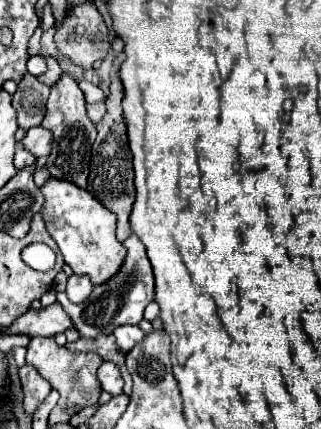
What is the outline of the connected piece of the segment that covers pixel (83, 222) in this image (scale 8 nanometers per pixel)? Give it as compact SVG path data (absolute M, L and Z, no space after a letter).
M51 177L41 187L41 193L45 195L45 203L41 207L45 227L63 253L65 263L75 275L89 275L93 285L109 281L125 259L125 247L115 237L115 215L105 209L89 191L69 181Z

